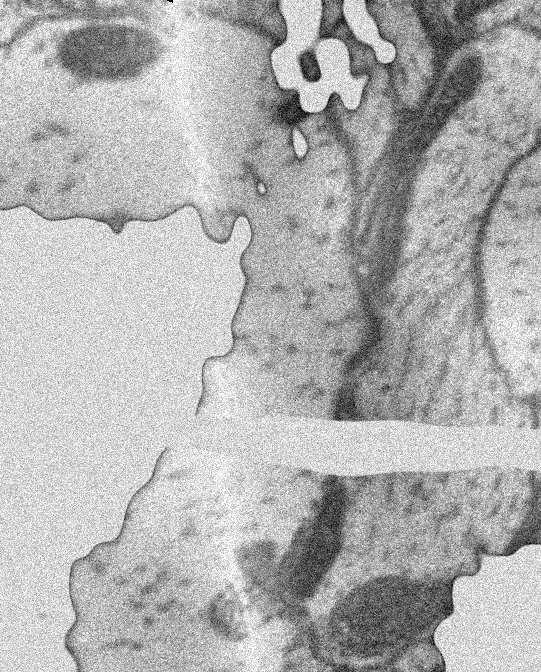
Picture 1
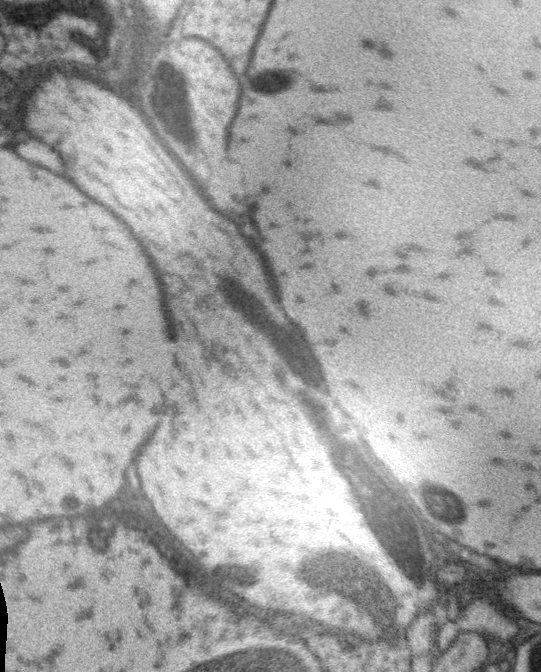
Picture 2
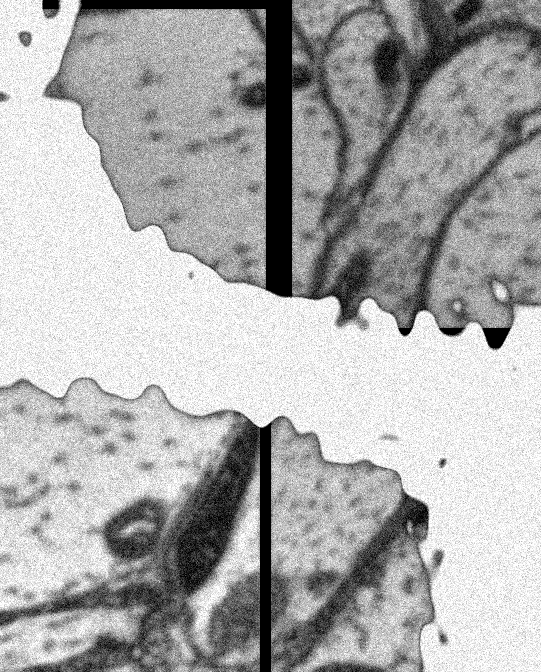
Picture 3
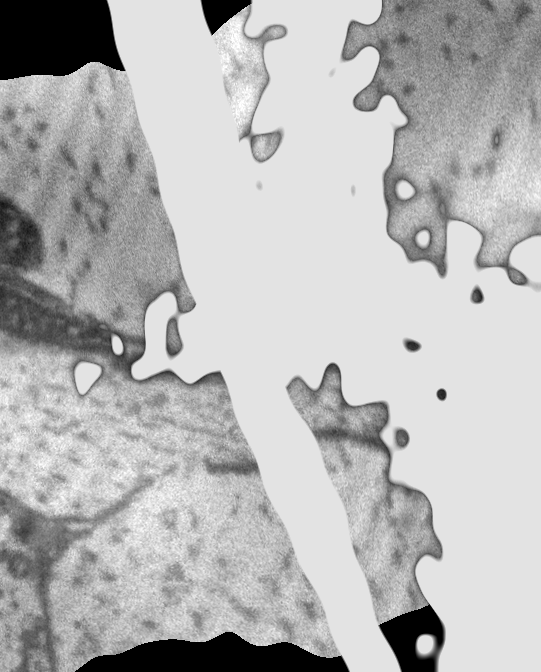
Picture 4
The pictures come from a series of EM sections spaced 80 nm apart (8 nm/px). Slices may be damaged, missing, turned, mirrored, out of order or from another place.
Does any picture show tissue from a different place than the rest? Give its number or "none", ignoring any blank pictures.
none

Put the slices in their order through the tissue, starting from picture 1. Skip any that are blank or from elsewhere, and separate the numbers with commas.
1, 4, 3, 2

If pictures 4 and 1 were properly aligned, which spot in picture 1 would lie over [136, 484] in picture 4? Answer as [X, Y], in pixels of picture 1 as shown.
[489, 388]

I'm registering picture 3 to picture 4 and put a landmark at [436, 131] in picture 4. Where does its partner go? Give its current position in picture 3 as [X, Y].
[119, 132]

